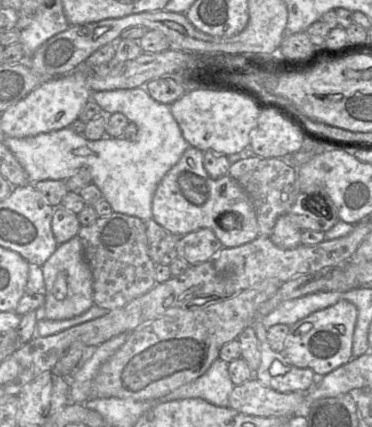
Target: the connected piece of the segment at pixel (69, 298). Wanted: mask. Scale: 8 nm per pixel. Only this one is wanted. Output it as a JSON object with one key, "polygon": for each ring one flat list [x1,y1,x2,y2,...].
{"polygon":[[77,235,69,241,59,244,41,269,45,282,43,289,45,304,38,309,41,318,67,320,83,314,94,305,92,272]]}

